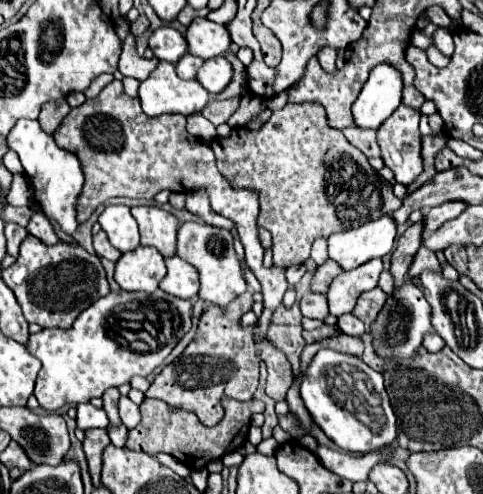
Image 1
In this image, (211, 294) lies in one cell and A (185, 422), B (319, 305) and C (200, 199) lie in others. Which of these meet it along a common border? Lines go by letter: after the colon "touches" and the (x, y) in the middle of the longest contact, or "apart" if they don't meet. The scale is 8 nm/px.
A: apart
B: apart
C: touches (218, 227)

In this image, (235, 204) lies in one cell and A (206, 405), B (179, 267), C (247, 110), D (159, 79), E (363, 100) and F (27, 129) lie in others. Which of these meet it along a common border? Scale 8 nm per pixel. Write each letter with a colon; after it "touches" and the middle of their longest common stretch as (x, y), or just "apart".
A: touches (254, 334)
B: apart
C: apart
D: touches (158, 115)
E: apart
F: touches (81, 169)

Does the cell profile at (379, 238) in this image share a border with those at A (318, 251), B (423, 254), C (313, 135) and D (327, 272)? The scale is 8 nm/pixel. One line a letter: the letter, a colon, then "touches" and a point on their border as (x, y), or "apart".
A: touches (326, 249)
B: apart
C: touches (358, 225)
D: touches (336, 263)

